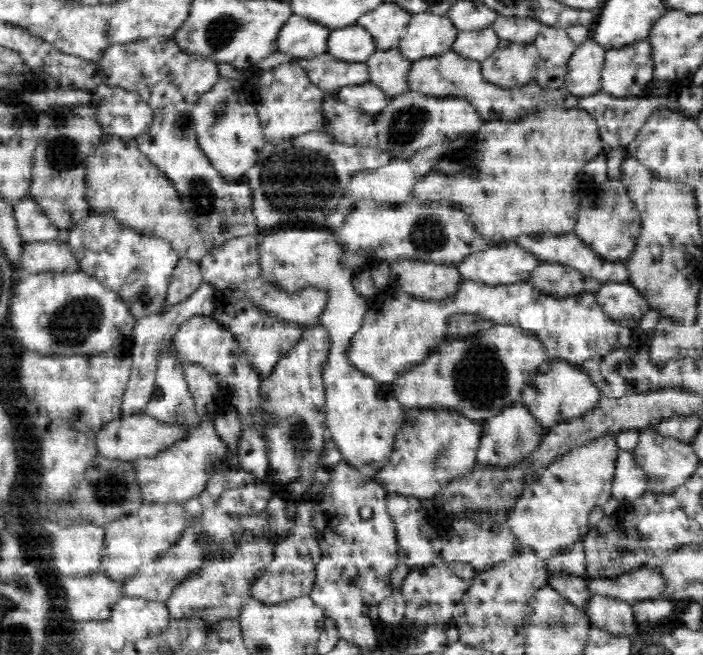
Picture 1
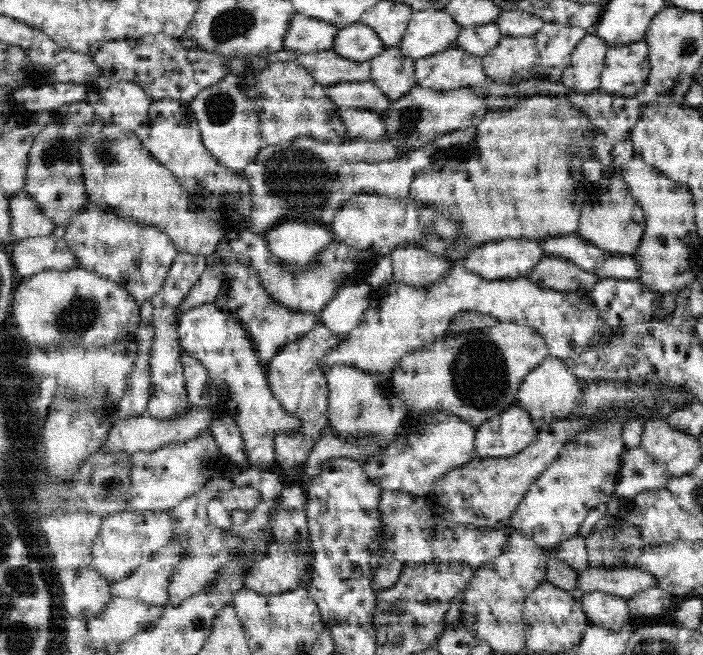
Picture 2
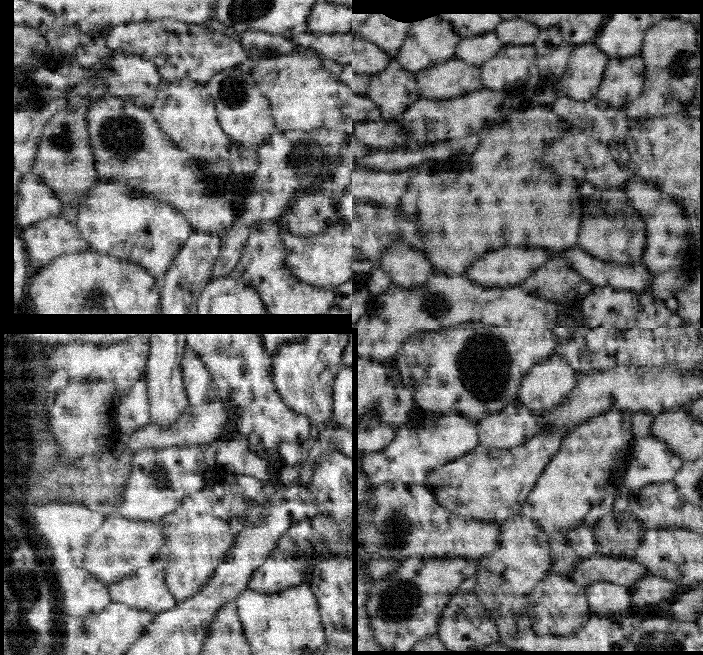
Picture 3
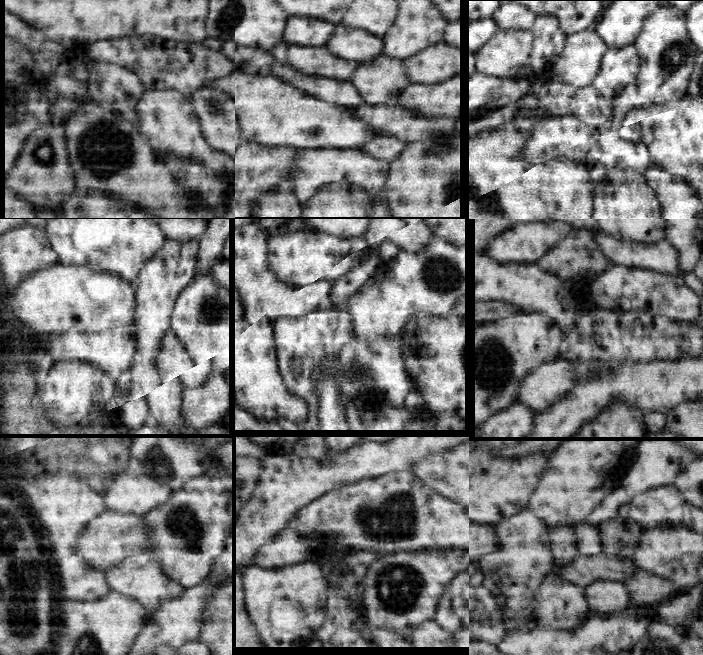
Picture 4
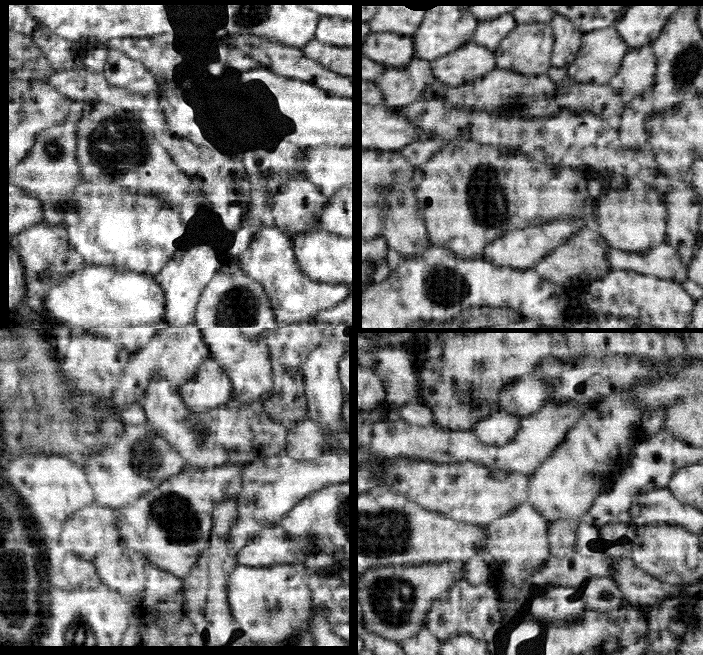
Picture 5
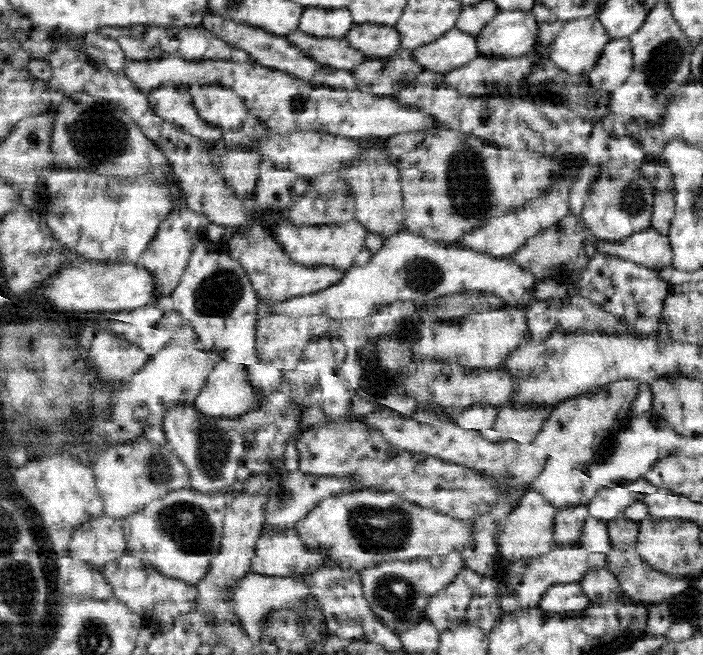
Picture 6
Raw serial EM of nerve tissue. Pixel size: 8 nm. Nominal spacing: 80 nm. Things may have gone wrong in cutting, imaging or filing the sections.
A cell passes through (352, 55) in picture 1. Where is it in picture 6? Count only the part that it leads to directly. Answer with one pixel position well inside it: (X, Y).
(377, 41)

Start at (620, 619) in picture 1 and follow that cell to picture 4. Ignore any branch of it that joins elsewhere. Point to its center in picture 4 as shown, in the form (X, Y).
(603, 596)

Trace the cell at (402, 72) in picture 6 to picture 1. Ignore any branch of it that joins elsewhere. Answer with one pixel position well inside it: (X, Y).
(388, 69)

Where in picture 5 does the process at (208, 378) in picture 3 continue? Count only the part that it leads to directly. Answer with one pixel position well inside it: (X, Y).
(174, 355)

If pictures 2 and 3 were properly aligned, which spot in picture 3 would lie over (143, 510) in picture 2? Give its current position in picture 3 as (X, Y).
(146, 516)

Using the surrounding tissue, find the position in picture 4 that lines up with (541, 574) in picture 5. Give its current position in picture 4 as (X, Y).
(543, 569)

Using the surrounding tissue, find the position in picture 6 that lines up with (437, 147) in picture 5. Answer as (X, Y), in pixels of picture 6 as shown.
(416, 139)

